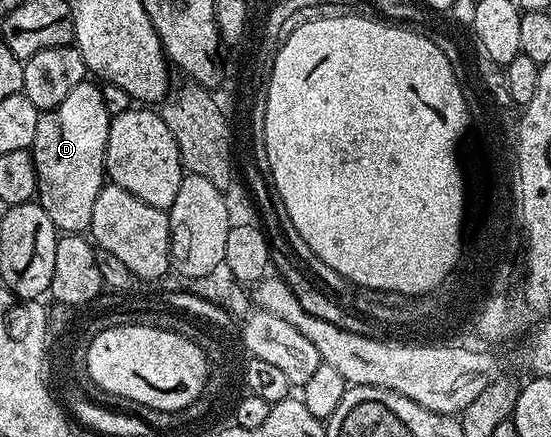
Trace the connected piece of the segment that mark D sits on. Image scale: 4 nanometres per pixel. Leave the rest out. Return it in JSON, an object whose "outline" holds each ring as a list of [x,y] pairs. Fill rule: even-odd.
{"outline":[[[86,79],[68,93],[63,103],[44,110],[39,127],[35,127],[31,152],[37,172],[36,200],[62,234],[84,234],[92,226],[95,199],[99,199],[99,191],[107,181],[105,156],[110,120],[101,85]]]}

